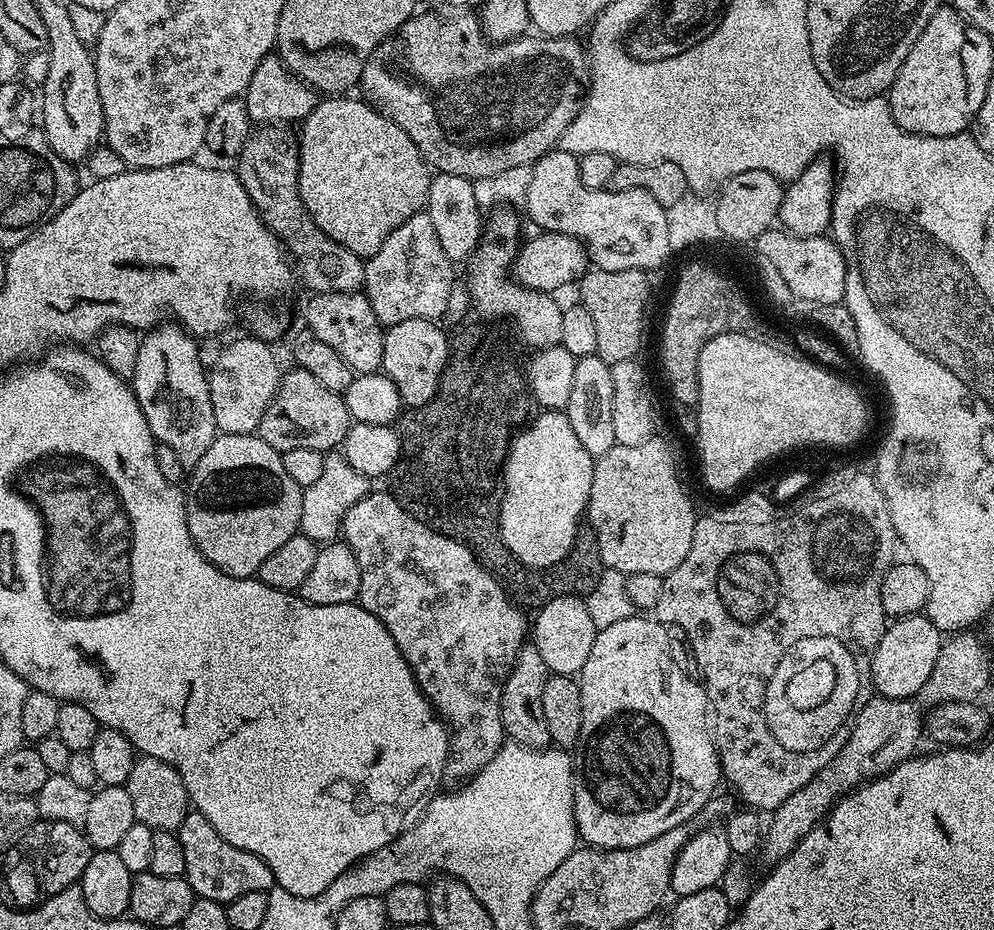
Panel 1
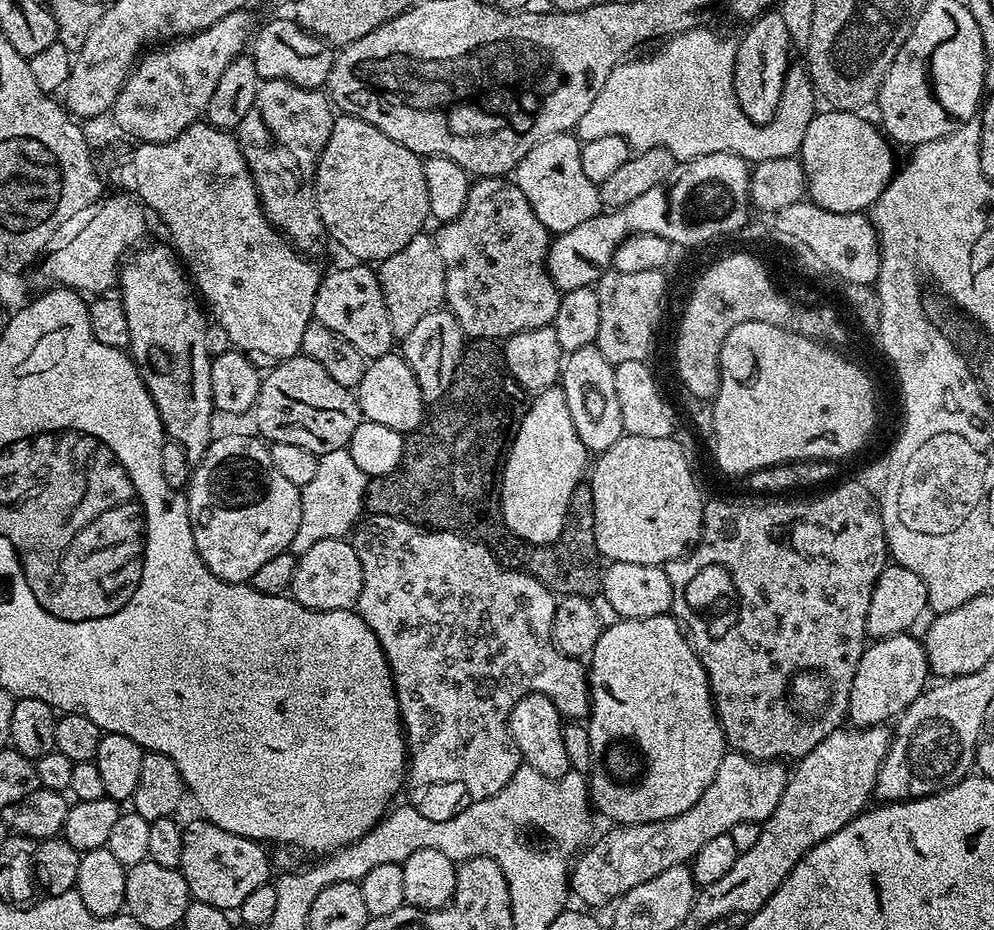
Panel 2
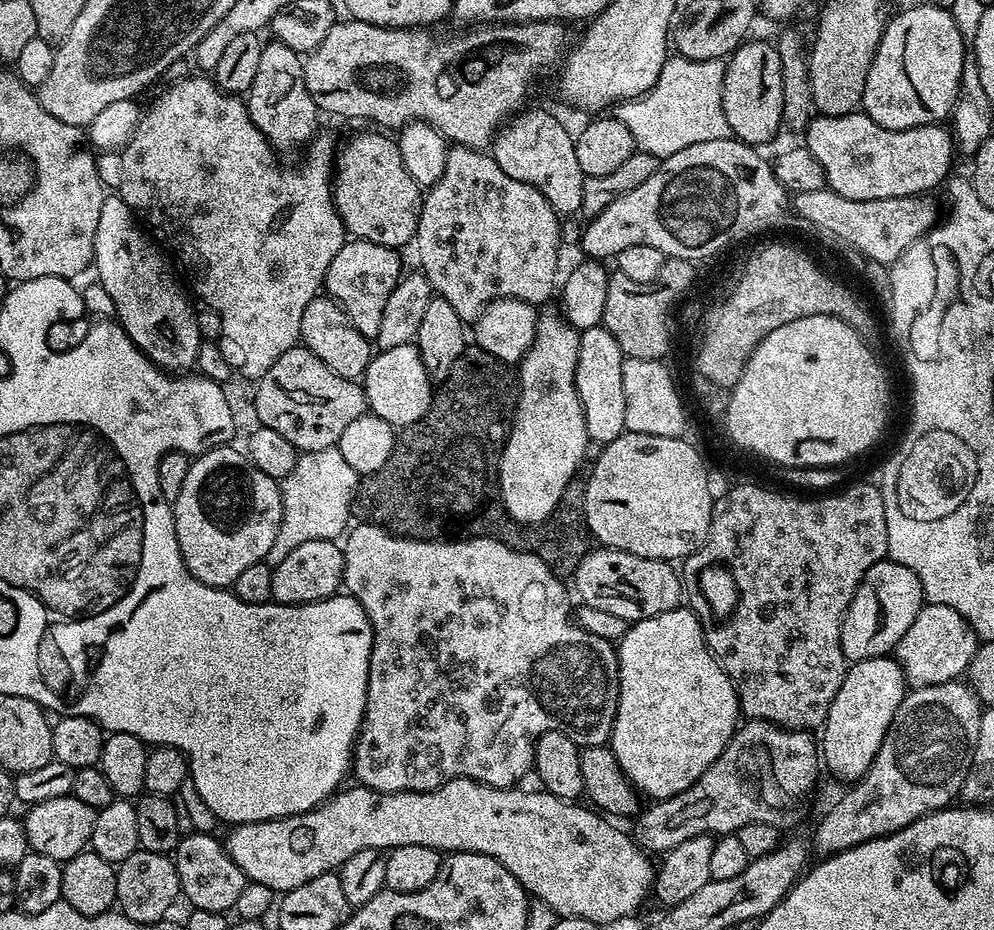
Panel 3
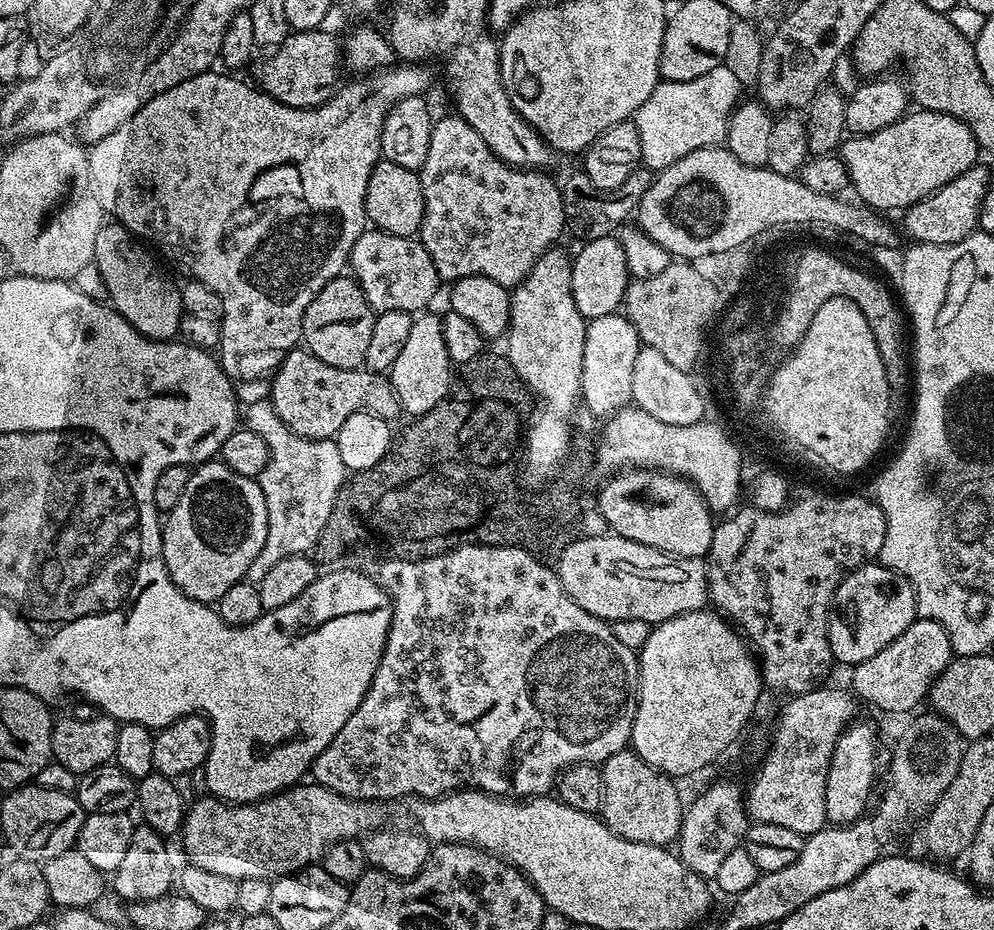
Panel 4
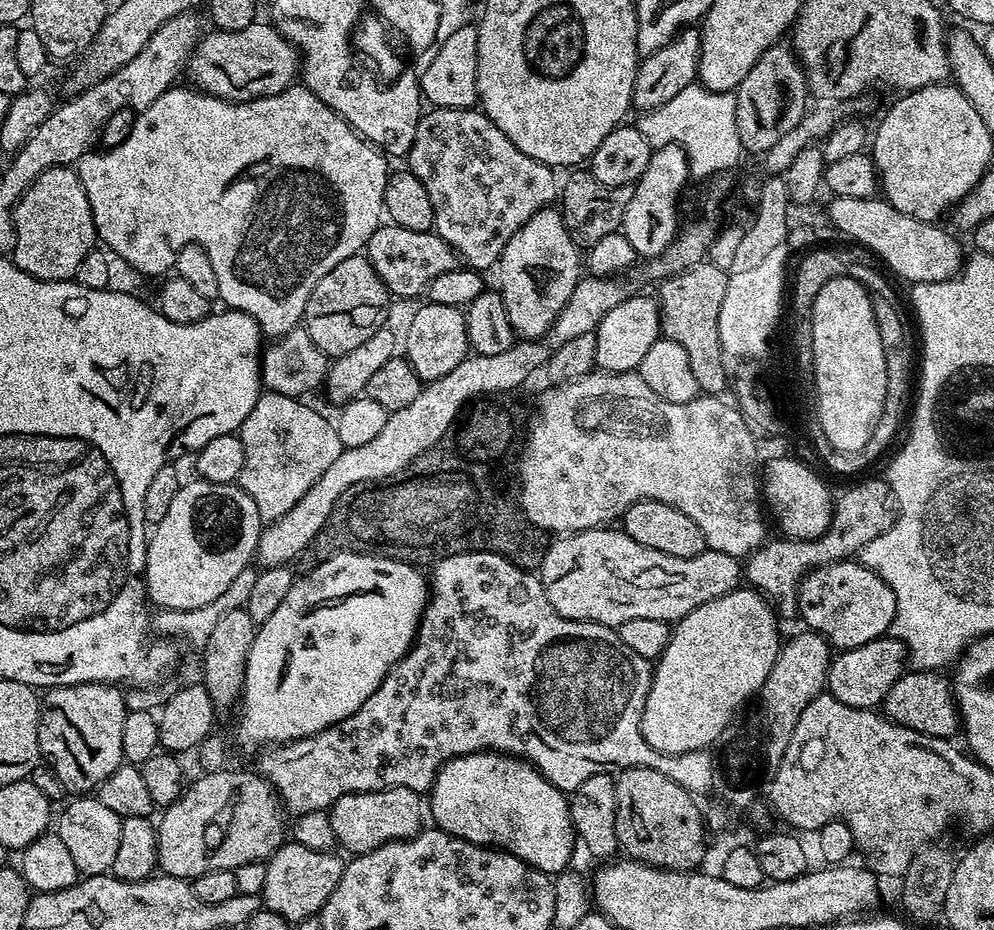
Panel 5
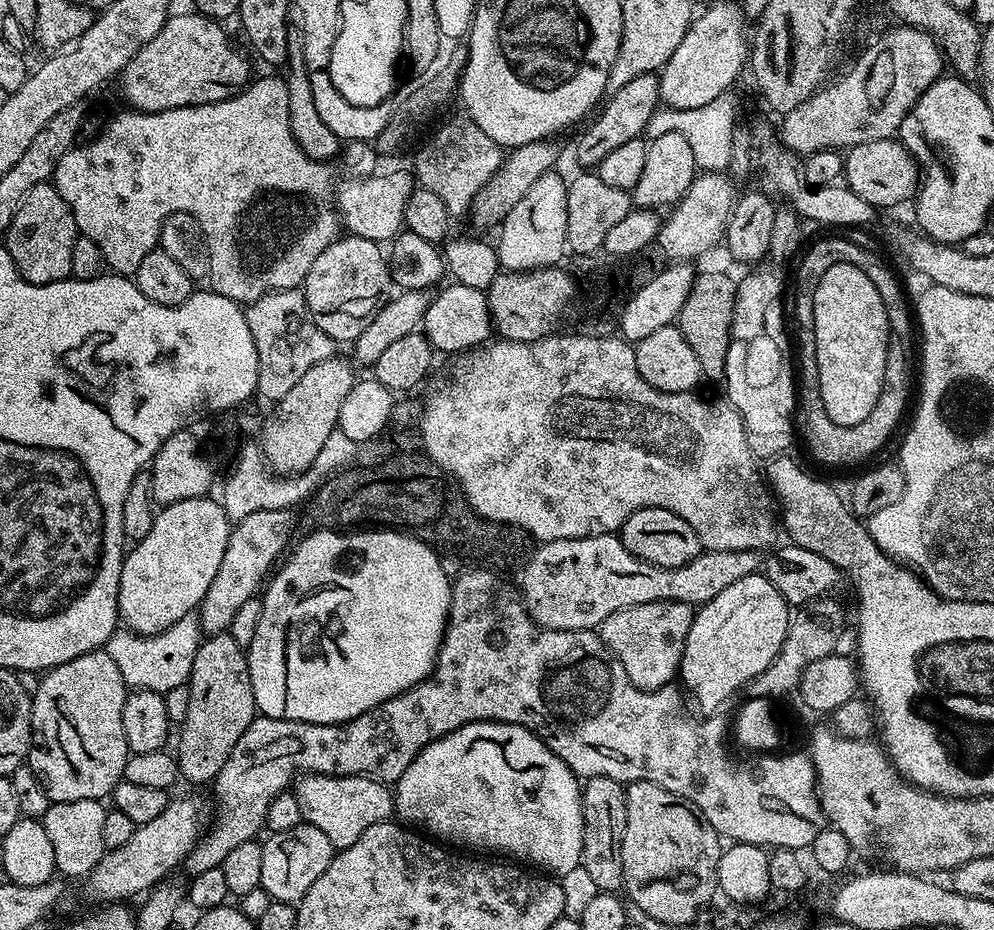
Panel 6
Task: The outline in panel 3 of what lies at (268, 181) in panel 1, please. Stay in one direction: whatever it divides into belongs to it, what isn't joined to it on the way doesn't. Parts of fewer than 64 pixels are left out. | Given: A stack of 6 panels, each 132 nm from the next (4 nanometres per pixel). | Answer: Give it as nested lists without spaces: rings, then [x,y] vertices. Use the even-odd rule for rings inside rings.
[[[272,38],[265,43],[258,74],[254,74],[254,82],[246,93],[246,103],[254,126],[262,130],[277,153],[284,154],[291,148],[303,149],[317,135],[318,109],[310,90],[306,90],[304,60],[301,53],[290,50],[290,46],[278,39]]]

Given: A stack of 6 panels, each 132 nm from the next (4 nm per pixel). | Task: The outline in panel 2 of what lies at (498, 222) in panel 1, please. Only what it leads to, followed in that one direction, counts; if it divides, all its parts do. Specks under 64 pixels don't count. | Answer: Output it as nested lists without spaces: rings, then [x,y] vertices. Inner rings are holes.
[[[481,176],[468,186],[466,206],[462,214],[453,220],[445,220],[434,232],[438,254],[442,254],[442,266],[446,270],[444,304],[454,314],[460,329],[468,338],[507,338],[522,330],[546,328],[558,314],[559,288],[548,273],[548,245],[550,233],[538,222],[538,214],[526,202],[526,194],[511,179],[502,176]]]

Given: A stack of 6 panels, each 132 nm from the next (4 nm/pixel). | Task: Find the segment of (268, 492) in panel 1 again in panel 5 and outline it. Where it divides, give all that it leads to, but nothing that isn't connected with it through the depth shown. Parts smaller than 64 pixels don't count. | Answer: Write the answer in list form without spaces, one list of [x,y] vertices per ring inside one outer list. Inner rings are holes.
[[[192,478],[189,484],[188,481],[181,483],[174,502],[170,502],[170,510],[166,510],[166,518],[154,525],[146,540],[143,577],[147,599],[153,605],[156,603],[157,609],[173,608],[179,612],[214,602],[218,594],[226,594],[226,586],[253,561],[261,527],[258,506],[254,506],[254,498],[250,498],[239,483],[215,484],[199,478]]]

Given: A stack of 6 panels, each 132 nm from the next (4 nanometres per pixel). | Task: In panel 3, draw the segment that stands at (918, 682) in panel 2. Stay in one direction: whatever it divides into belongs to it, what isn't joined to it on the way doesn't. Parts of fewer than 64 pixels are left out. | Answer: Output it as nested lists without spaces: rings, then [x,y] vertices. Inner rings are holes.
[[[891,655],[855,661],[845,671],[842,686],[830,702],[830,710],[822,729],[822,764],[832,776],[855,782],[870,770],[890,726],[898,706],[906,695],[904,671]]]

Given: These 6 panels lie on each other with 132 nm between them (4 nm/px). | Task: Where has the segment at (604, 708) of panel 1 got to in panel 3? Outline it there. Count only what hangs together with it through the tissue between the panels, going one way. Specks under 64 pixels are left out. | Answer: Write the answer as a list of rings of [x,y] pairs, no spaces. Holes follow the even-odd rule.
[[[677,606],[657,616],[635,621],[629,627],[628,633],[618,641],[618,655],[620,658],[620,697],[612,727],[610,741],[612,753],[614,758],[618,758],[618,766],[622,766],[626,778],[631,781],[637,793],[644,795],[645,792],[649,796],[647,799],[652,802],[674,798],[674,794],[682,794],[682,790],[686,790],[695,780],[702,778],[702,774],[706,774],[706,770],[716,761],[718,754],[722,754],[722,750],[728,745],[742,720],[740,699],[736,696],[731,678],[725,674],[723,666],[712,657],[712,651],[708,649],[708,643],[704,641],[704,631],[700,620],[687,606]]]

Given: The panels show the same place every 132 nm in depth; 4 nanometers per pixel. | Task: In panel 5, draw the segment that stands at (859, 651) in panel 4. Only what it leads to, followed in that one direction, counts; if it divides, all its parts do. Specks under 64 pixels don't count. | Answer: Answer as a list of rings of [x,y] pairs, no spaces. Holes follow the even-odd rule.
[[[849,558],[810,570],[796,590],[796,608],[807,627],[828,641],[833,649],[857,648],[877,640],[891,629],[896,613],[894,590],[874,570]]]

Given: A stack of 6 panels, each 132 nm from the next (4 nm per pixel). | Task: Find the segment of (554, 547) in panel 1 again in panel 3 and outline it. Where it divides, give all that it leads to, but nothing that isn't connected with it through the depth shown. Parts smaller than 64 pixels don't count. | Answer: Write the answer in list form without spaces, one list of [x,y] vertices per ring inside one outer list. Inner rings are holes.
[[[541,315],[536,321],[532,349],[518,365],[516,416],[500,456],[500,497],[509,516],[519,523],[543,524],[561,507],[564,491],[584,451],[590,448],[576,389],[579,345],[580,332],[563,315]]]

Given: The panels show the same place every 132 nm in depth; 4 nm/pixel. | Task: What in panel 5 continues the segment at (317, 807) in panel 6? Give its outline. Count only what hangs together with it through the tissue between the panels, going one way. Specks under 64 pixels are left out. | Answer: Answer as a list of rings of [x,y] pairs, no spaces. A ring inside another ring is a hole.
[[[383,788],[377,792],[354,792],[342,794],[327,809],[330,826],[334,828],[336,844],[344,847],[348,854],[359,854],[374,850],[392,840],[408,840],[421,831],[421,793],[409,788]]]

